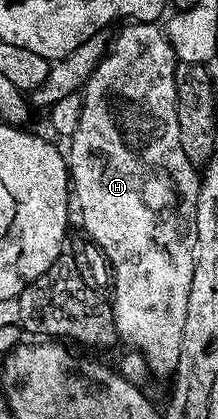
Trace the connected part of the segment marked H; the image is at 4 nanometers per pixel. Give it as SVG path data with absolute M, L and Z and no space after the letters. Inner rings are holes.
M133 21L120 35L113 37L107 54L97 64L97 68L82 87L80 103L80 119L74 128L70 141L66 146L66 161L70 171L70 190L74 202L80 205L80 222L84 230L96 241L96 246L108 257L112 265L112 298L110 305L116 321L119 341L133 346L144 357L144 362L165 380L171 379L176 372L178 356L182 352L182 328L186 328L186 300L190 300L190 280L194 276L194 244L196 243L196 205L198 204L198 188L200 174L197 167L186 160L186 152L182 152L182 136L178 128L178 112L176 111L176 67L178 59L170 44L167 33L159 30L156 22Z

